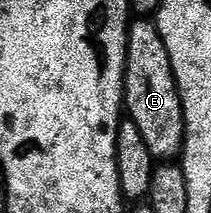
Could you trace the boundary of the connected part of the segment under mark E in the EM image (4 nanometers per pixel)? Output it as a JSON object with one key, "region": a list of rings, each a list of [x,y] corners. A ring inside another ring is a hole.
{"region":[[[148,19],[133,20],[128,26],[128,50],[124,68],[124,109],[127,120],[138,123],[138,131],[142,131],[142,139],[146,139],[146,147],[150,147],[153,158],[176,159],[181,156],[184,147],[182,99],[176,86],[176,76],[172,70],[170,55],[166,51],[166,43],[162,43],[158,27]]]}

